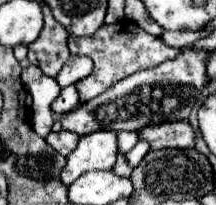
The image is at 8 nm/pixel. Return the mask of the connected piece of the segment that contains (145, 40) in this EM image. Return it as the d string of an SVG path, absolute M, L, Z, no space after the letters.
M127 18L119 20L119 22L111 24L111 26L103 24L91 38L75 38L75 36L71 36L69 38L69 50L71 50L71 54L77 54L77 56L89 56L95 62L93 74L89 74L87 78L83 78L83 80L79 80L75 84L81 100L91 100L105 92L117 81L124 79L125 76L154 68L161 62L165 62L167 58L175 58L181 52L179 48L171 48L171 46L163 44L161 38L143 32L137 24L133 24Z

